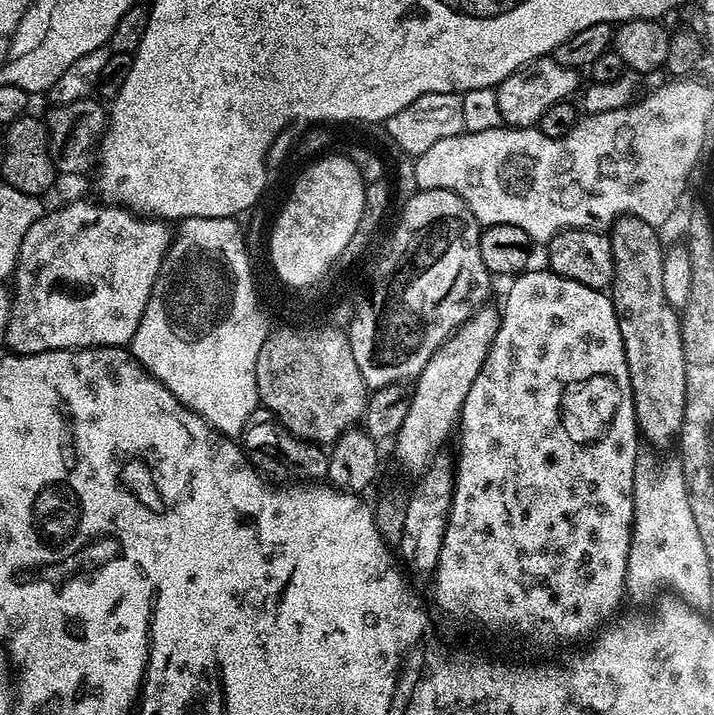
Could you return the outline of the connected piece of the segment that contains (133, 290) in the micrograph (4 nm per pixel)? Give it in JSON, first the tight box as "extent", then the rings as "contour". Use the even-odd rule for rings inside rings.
{"extent":[3,200,170,356],"contour":[[[76,200],[57,212],[45,211],[38,222],[26,230],[26,238],[22,238],[16,259],[16,288],[11,289],[12,313],[3,337],[15,355],[29,356],[63,348],[119,348],[131,345],[156,275],[164,265],[170,228],[165,221],[99,203]]]}

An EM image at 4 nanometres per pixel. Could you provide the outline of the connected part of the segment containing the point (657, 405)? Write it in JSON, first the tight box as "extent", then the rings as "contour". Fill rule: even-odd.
{"extent":[610,216,687,446],"contour":[[[622,216],[610,229],[610,239],[612,247],[616,250],[616,265],[619,268],[619,279],[610,286],[610,295],[612,297],[612,305],[616,307],[616,316],[619,318],[619,332],[622,334],[624,353],[626,354],[628,369],[630,370],[630,380],[632,388],[632,398],[636,414],[636,423],[641,435],[646,436],[647,440],[656,446],[666,446],[683,431],[684,412],[685,412],[685,396],[687,376],[685,374],[685,356],[684,347],[682,346],[680,316],[677,309],[669,304],[664,289],[660,287],[660,274],[664,269],[664,252],[660,248],[660,240],[656,237],[657,229],[650,224],[643,224],[634,216]]]}

